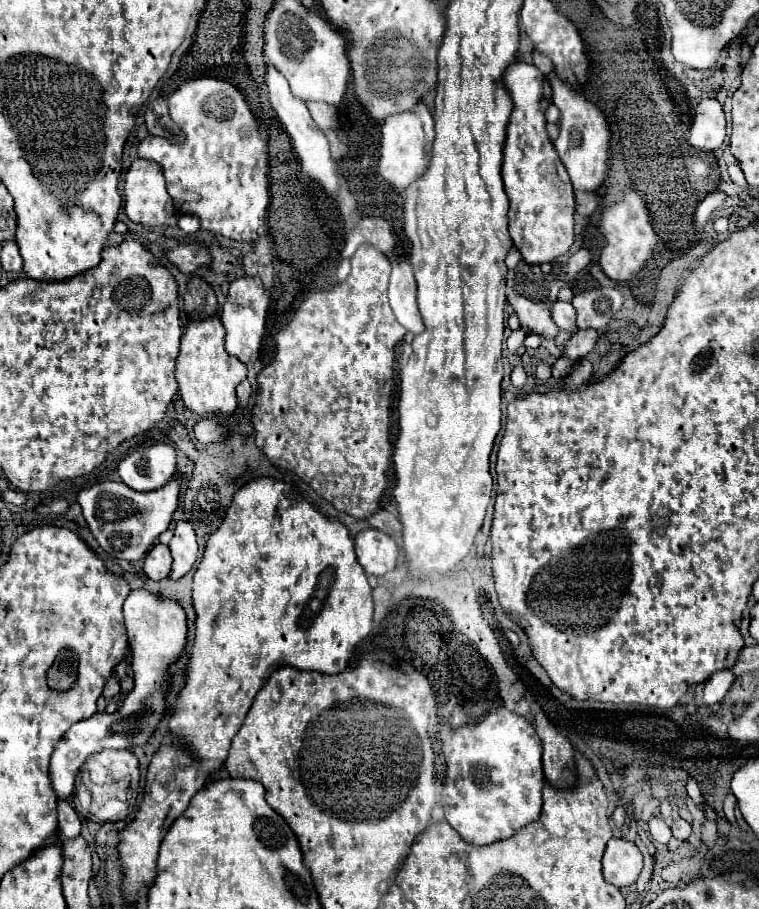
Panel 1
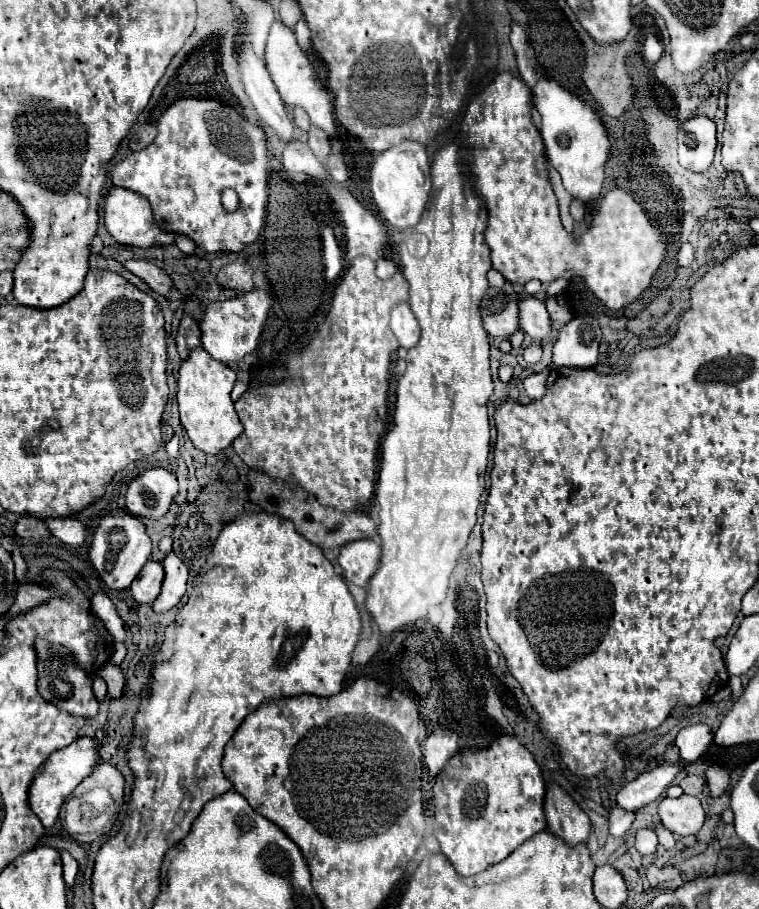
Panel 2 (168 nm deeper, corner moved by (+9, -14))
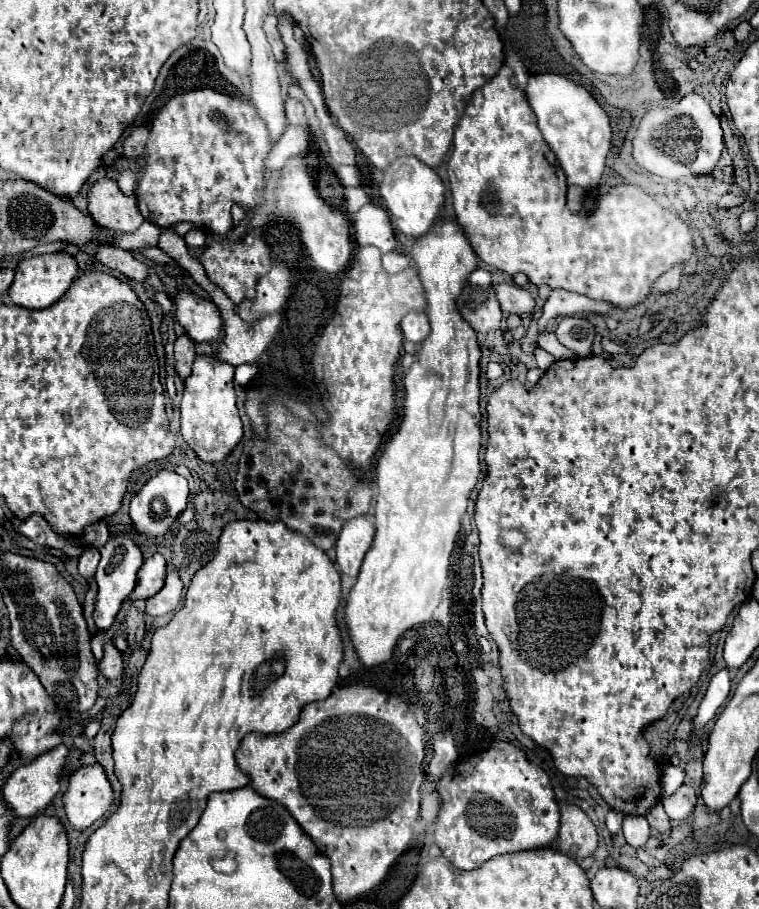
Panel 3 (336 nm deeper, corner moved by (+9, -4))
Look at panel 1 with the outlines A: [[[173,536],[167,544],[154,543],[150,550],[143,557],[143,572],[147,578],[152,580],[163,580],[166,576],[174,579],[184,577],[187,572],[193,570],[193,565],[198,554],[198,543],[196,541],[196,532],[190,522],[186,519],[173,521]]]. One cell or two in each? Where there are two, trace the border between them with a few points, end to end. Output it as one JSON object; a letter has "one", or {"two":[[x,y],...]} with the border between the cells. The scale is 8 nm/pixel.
{"A":{"two":[[168,545],[172,558],[169,574]]}}

